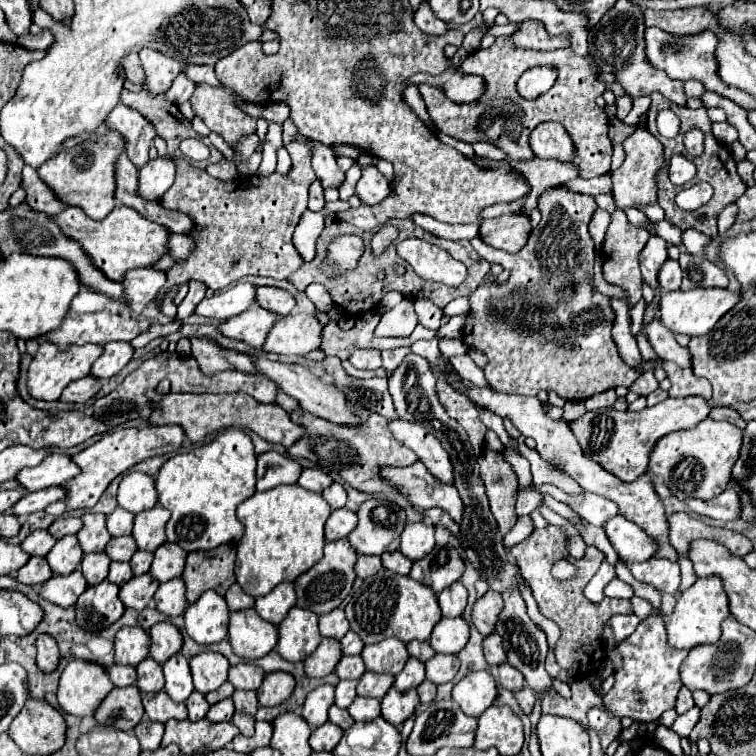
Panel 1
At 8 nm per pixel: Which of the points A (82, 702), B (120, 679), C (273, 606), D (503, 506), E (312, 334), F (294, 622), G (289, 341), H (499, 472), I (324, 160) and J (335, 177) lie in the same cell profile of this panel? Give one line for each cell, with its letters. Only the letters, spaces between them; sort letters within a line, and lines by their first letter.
A
B
C
D H
E G
F
I J

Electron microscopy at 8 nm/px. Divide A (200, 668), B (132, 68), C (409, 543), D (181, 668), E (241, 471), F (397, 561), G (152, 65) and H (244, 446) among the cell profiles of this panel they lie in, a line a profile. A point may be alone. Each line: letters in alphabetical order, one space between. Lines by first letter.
A
B
C
D
E H
F
G

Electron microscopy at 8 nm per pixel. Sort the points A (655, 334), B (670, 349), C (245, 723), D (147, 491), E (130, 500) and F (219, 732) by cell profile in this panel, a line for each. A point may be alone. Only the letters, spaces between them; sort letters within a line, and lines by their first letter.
A B
C
D E
F

